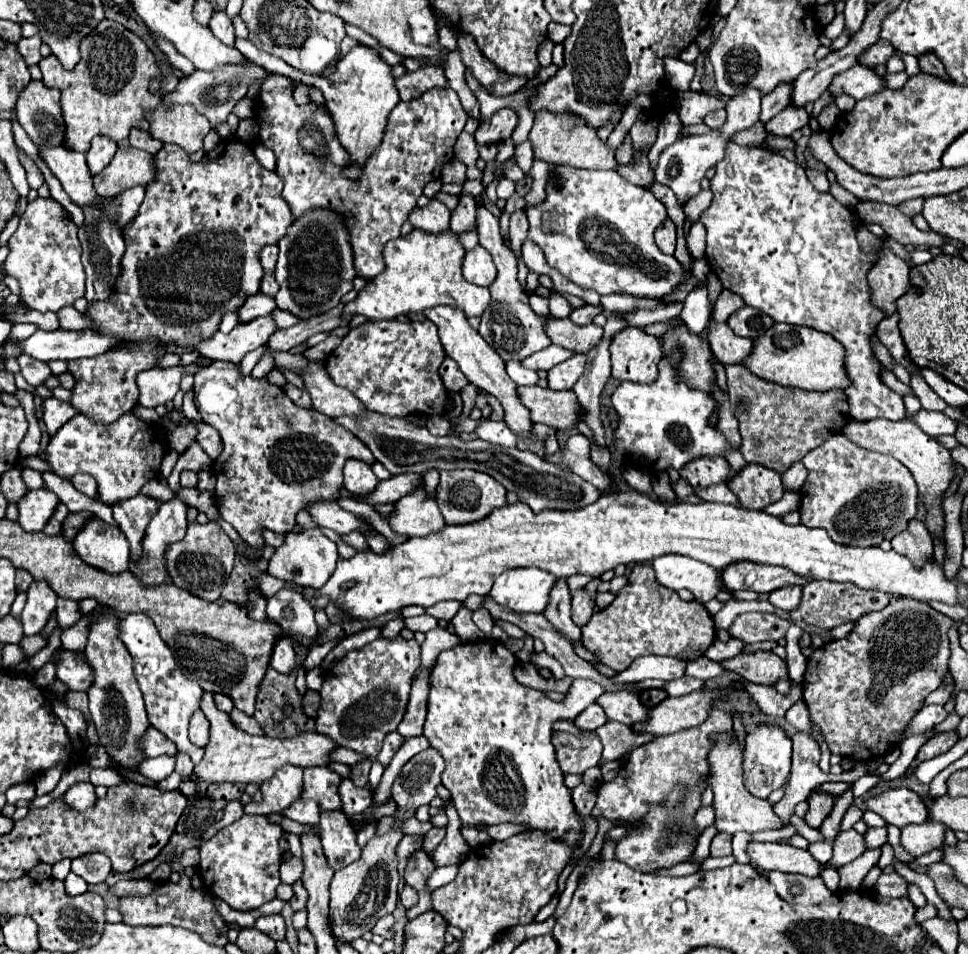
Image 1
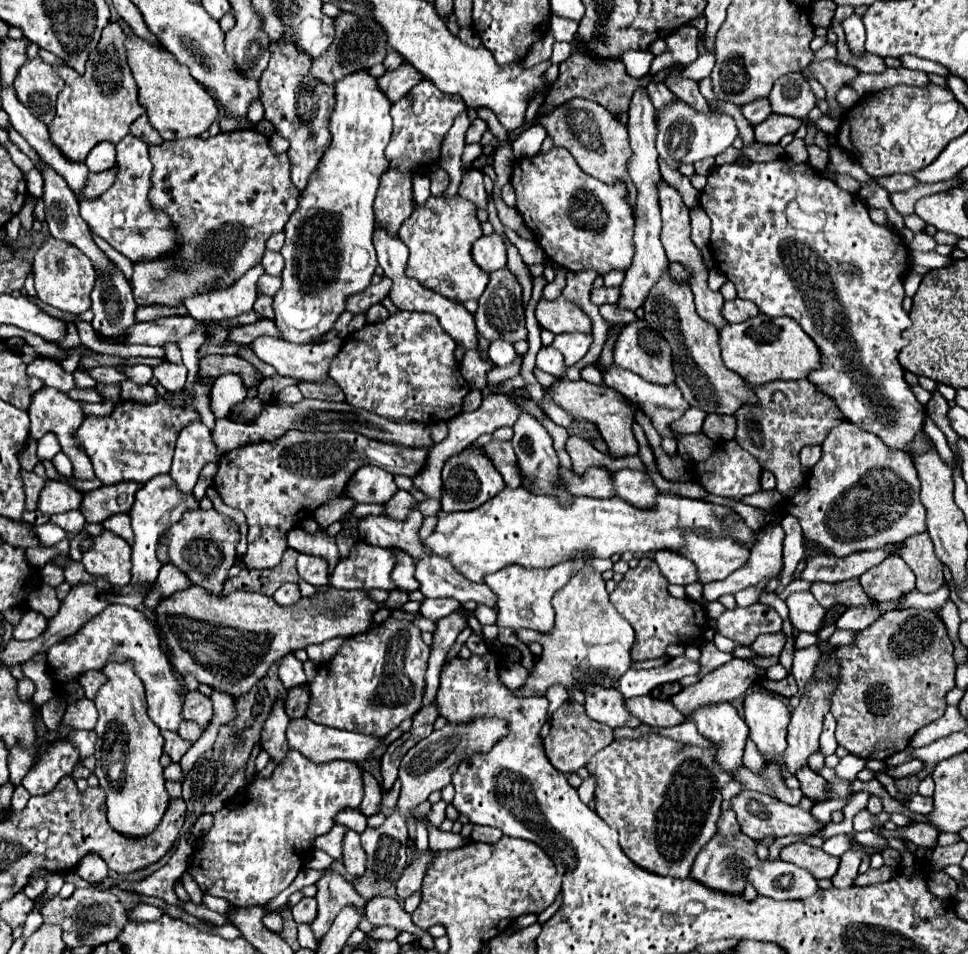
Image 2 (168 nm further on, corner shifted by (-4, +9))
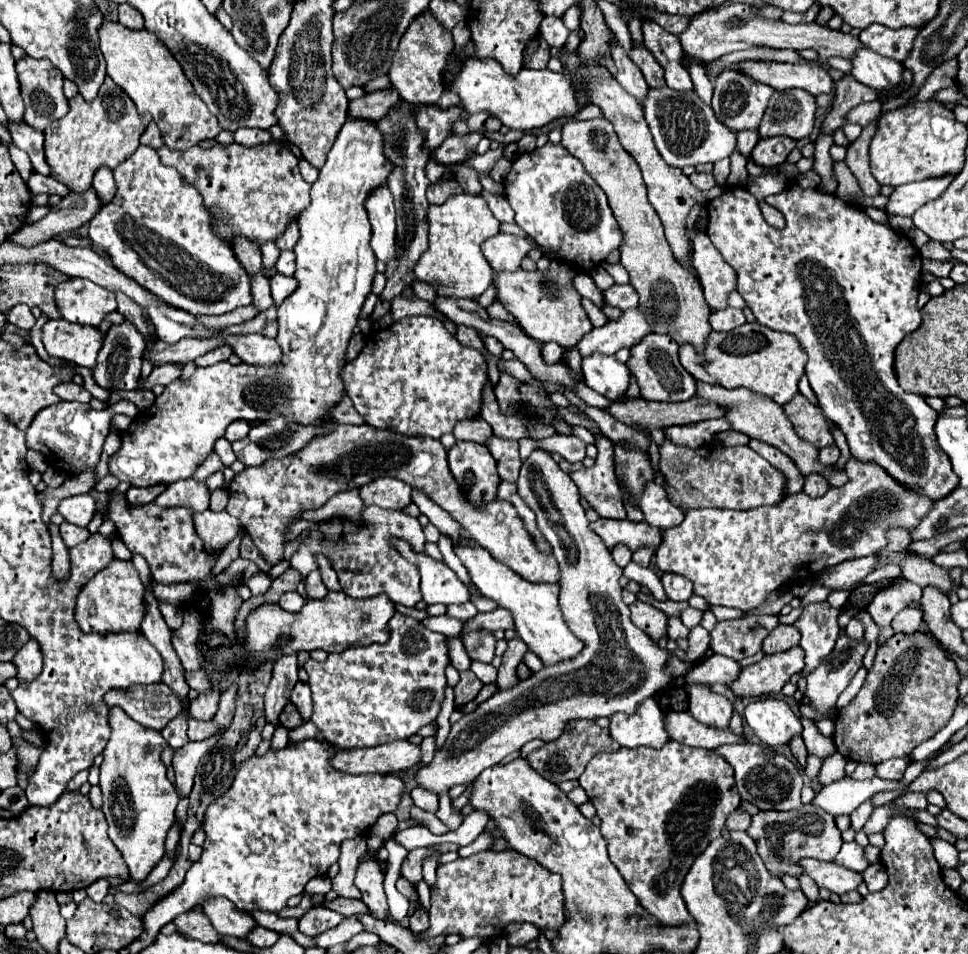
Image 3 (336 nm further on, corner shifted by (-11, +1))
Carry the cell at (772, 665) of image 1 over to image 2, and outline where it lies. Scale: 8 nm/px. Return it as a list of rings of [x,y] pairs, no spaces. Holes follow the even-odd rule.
[[[775,632],[775,634],[761,634],[751,648],[759,654],[759,656],[779,656],[781,650],[785,646],[785,634],[783,632]]]

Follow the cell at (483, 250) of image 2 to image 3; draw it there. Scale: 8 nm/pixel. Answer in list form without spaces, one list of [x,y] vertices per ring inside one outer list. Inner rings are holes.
[[[496,234],[494,238],[482,244],[484,258],[494,272],[514,272],[520,268],[522,258],[532,248],[526,238],[512,234]]]

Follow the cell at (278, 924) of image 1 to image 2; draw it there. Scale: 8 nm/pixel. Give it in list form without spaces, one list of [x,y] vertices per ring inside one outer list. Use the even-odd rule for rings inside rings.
[[[271,912],[271,914],[267,914],[267,916],[263,918],[263,924],[265,924],[265,928],[269,928],[271,932],[281,932],[281,928],[283,928],[281,914],[277,914],[277,912]]]

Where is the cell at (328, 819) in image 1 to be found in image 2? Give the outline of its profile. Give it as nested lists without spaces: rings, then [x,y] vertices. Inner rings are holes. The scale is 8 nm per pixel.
[[[347,830],[345,840],[343,840],[343,860],[345,860],[345,868],[351,876],[363,876],[365,868],[367,868],[367,856],[361,848],[359,842],[359,834],[353,830]]]

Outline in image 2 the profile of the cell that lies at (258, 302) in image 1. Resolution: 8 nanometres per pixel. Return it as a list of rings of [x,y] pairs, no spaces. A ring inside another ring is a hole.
[[[263,274],[257,282],[257,290],[267,294],[267,296],[275,296],[275,292],[281,288],[281,278],[279,276],[267,276]]]

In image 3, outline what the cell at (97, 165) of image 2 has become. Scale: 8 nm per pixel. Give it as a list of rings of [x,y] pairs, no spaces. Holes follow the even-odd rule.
[[[104,166],[94,174],[94,182],[92,182],[94,190],[98,192],[98,196],[104,200],[104,204],[108,204],[114,194],[116,194],[116,182],[114,182],[114,170]]]

